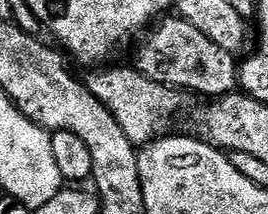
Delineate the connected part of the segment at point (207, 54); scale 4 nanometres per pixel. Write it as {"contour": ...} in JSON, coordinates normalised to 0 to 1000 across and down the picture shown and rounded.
{"contour":[[[608,79],[545,168],[515,234],[507,290],[507,318],[537,355],[713,444],[757,439],[769,467],[832,458],[840,439],[877,435],[892,416],[892,276],[836,243],[836,224],[813,220],[795,187],[776,187],[761,150],[731,150],[731,131],[687,89]]]}

